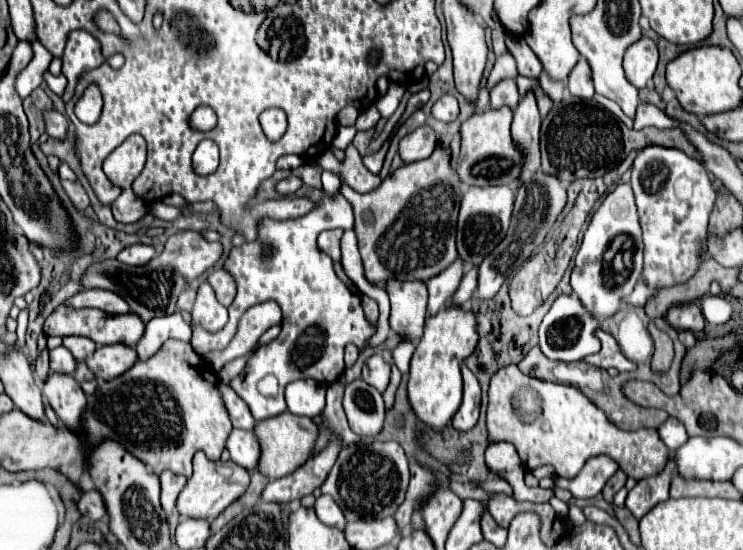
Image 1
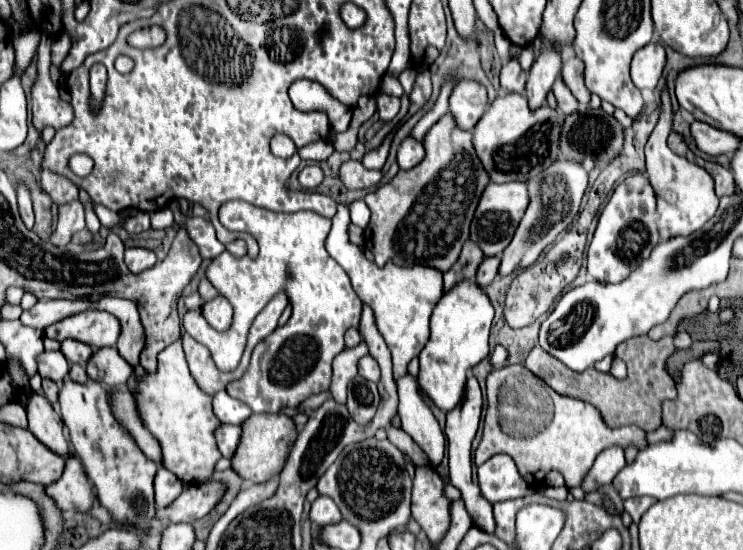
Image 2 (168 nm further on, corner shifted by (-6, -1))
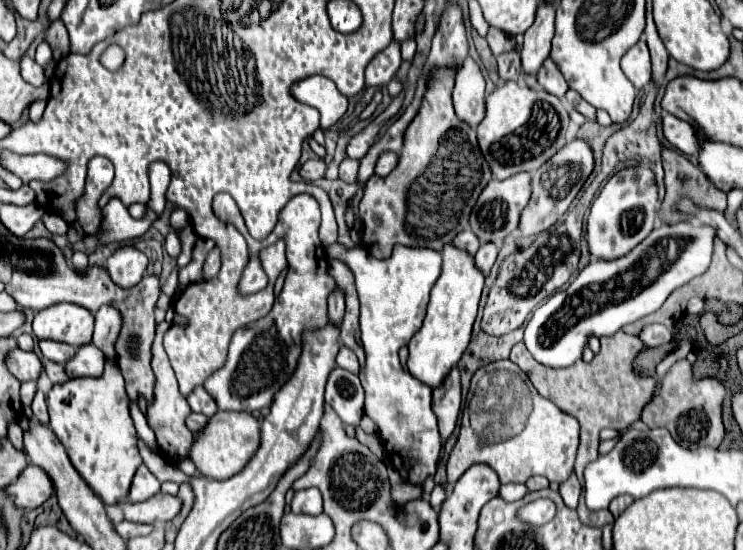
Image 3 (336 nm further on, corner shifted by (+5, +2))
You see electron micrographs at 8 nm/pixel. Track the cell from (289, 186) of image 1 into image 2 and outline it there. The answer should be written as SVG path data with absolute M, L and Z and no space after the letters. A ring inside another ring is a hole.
M312 164L312 166L306 166L306 168L300 172L298 180L300 180L302 188L314 190L314 188L324 180L324 172L322 172L322 168L320 168L318 164Z

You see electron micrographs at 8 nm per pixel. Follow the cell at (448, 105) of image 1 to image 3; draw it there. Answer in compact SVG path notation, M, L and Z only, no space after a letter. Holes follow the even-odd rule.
M467 57L463 67L457 71L453 87L453 105L461 121L477 127L485 115L485 79L479 65Z

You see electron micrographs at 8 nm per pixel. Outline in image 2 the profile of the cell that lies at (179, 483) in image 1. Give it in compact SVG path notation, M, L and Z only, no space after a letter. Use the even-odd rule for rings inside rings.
M158 468L154 478L154 496L156 496L156 508L166 508L176 496L182 492L182 480L178 480L172 472L166 468Z

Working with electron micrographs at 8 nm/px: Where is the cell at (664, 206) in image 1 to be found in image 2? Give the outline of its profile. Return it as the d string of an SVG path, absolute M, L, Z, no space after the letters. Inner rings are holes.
M664 86L660 120L646 144L646 174L658 198L660 240L666 240L668 236L684 236L684 234L696 232L698 228L704 226L704 222L708 222L716 214L716 208L718 208L718 196L714 194L712 176L698 164L688 162L684 156L676 156L668 148L666 138L672 132L672 116L674 114L670 104L670 94L668 94L668 88Z

